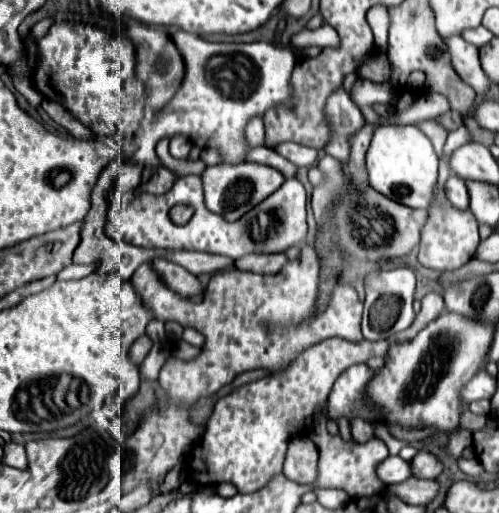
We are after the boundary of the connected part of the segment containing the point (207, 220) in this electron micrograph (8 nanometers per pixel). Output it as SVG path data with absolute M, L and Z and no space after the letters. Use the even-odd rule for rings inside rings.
M189 174L175 178L173 188L163 196L157 198L151 194L133 196L133 200L125 202L123 208L119 208L119 202L111 202L107 214L107 234L115 240L127 240L135 246L201 250L201 252L221 254L239 260L245 254L259 254L259 252L275 254L301 244L307 236L305 204L307 204L307 196L303 184L299 180L285 180L285 184L277 192L265 198L259 206L251 208L241 220L227 222L219 214L213 214L205 208L199 176ZM175 204L187 204L195 208L193 218L183 226L177 226L169 220L169 208Z

